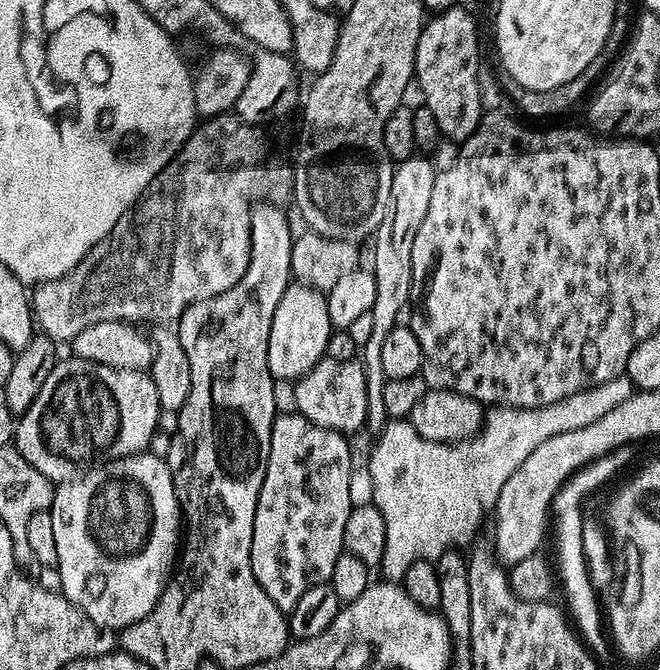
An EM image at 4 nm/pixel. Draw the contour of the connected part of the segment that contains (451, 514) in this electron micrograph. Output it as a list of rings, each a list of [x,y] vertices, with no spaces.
[[[627,374],[610,378],[610,382],[602,382],[598,386],[590,386],[586,390],[582,390],[578,394],[570,394],[570,398],[566,398],[562,402],[554,402],[550,406],[542,406],[541,408],[502,408],[493,407],[487,413],[483,422],[483,427],[475,436],[469,440],[462,440],[456,443],[439,444],[438,441],[427,441],[426,438],[419,436],[414,426],[407,419],[389,420],[385,424],[384,429],[375,437],[376,445],[372,448],[372,457],[368,460],[368,472],[372,475],[372,496],[371,503],[375,504],[378,510],[382,510],[382,522],[386,522],[386,550],[382,554],[382,562],[379,571],[384,572],[383,579],[388,582],[403,581],[406,570],[410,570],[410,566],[419,560],[436,561],[442,553],[455,549],[457,546],[471,545],[477,539],[476,531],[480,528],[480,523],[484,520],[484,515],[489,515],[490,509],[495,505],[498,494],[502,490],[502,486],[506,486],[506,478],[510,478],[510,474],[514,474],[514,470],[518,470],[518,466],[522,466],[522,462],[526,462],[526,454],[530,454],[530,450],[534,450],[534,446],[539,446],[541,442],[546,442],[546,438],[554,438],[554,434],[566,434],[566,430],[578,430],[581,426],[590,426],[590,422],[594,422],[597,418],[602,418],[602,414],[606,414],[609,410],[614,410],[614,406],[619,406],[621,402],[626,402],[626,398],[630,398],[634,394],[634,385],[632,379]]]

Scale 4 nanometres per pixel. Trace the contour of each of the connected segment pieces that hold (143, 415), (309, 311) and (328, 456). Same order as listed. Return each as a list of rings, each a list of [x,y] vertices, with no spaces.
[[[75,358],[57,359],[46,382],[33,404],[16,420],[14,447],[38,470],[53,482],[73,480],[89,468],[110,460],[120,460],[124,456],[135,456],[149,447],[152,435],[157,435],[160,423],[160,403],[158,390],[147,371],[135,372],[102,366]]]
[[[289,283],[278,302],[278,310],[274,310],[270,346],[266,350],[273,380],[288,379],[295,382],[305,376],[318,361],[324,359],[333,331],[327,295],[305,284]]]
[[[299,412],[279,413],[272,433],[270,434],[270,458],[266,462],[266,478],[262,478],[262,490],[258,494],[258,506],[254,510],[254,538],[250,550],[250,562],[254,570],[254,578],[258,578],[258,586],[270,594],[273,602],[280,607],[281,613],[287,614],[294,610],[294,602],[310,590],[315,584],[327,584],[334,574],[334,562],[338,562],[341,552],[344,551],[344,535],[346,534],[346,518],[350,518],[350,510],[354,507],[352,500],[352,448],[348,445],[349,437],[342,432],[335,432],[326,426],[318,426],[310,422]]]

